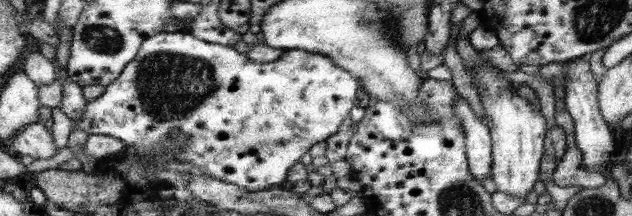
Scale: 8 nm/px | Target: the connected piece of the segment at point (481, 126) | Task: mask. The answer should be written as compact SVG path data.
M465 98L455 99L453 105L465 129L470 172L481 182L492 171L493 140L490 128L483 118L477 116Z

